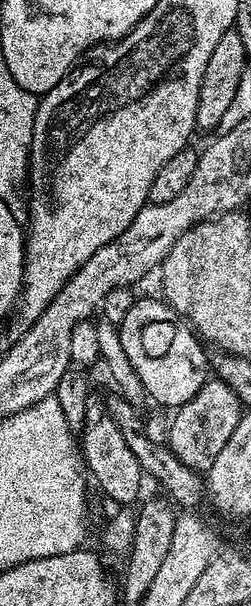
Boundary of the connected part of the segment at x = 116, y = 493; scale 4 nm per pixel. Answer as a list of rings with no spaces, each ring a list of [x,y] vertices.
[[[91,399],[87,403],[85,422],[79,430],[79,453],[83,458],[84,468],[88,476],[97,480],[97,485],[117,505],[129,507],[141,493],[141,478],[143,472],[140,469],[139,460],[131,453],[123,434],[119,431],[115,421],[108,413],[108,407],[104,400]]]

